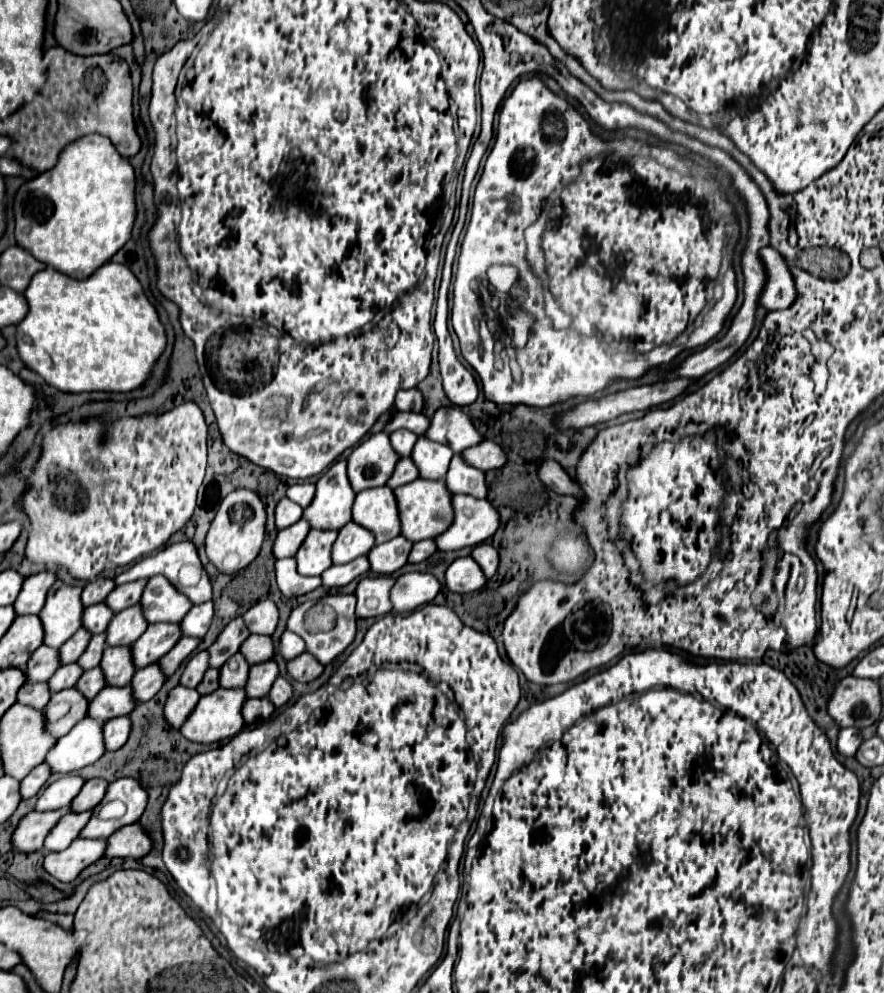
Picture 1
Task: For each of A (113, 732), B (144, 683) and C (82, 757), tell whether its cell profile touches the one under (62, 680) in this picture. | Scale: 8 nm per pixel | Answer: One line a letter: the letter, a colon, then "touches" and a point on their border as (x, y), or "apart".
A: apart
B: apart
C: apart

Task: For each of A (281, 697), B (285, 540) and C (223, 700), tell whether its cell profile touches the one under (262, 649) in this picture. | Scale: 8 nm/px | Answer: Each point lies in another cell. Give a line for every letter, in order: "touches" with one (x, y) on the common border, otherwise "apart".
A: apart
B: apart
C: apart

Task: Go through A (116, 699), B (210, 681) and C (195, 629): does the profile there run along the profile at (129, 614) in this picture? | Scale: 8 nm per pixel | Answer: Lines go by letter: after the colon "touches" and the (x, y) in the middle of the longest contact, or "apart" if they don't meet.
A: apart
B: apart
C: apart

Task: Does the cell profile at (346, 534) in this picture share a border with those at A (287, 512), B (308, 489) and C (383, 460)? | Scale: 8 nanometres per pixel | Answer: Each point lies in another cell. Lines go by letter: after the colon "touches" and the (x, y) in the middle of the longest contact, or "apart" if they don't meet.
A: apart
B: apart
C: apart

